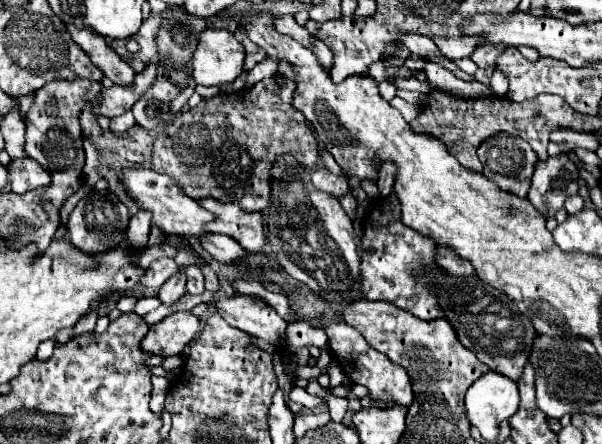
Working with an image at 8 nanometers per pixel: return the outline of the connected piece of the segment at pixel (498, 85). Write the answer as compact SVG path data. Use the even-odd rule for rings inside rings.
M495 69L495 73L493 73L493 79L491 79L491 89L497 93L497 95L507 95L507 75L503 73L503 71L499 71L499 69Z

